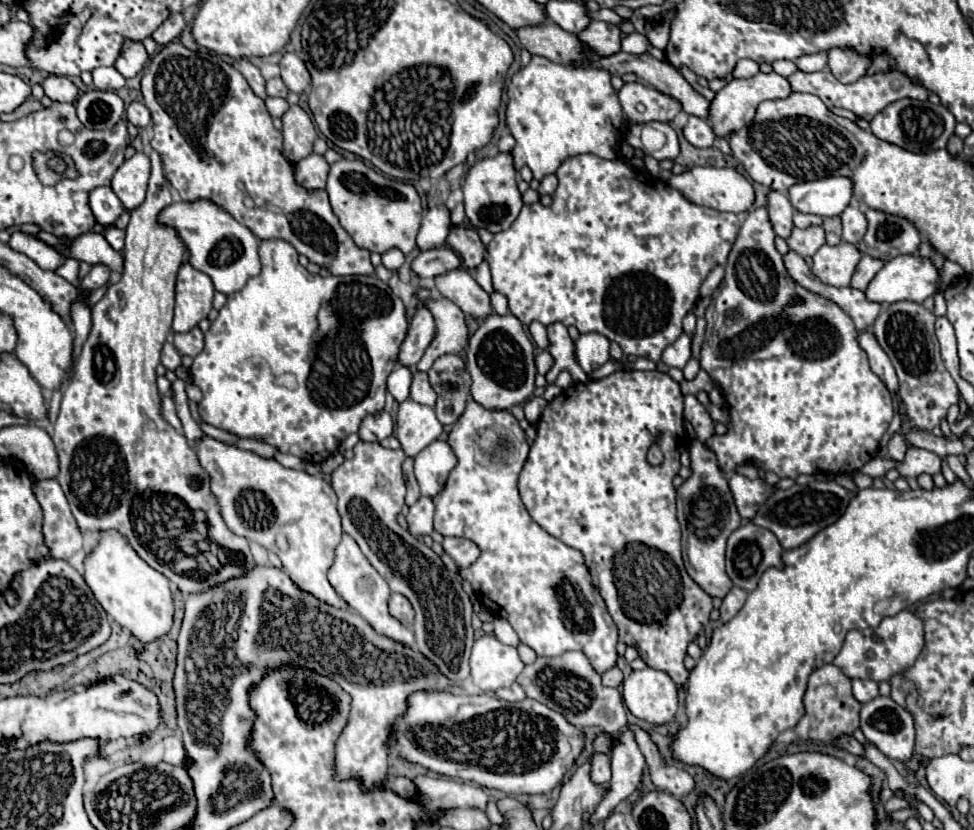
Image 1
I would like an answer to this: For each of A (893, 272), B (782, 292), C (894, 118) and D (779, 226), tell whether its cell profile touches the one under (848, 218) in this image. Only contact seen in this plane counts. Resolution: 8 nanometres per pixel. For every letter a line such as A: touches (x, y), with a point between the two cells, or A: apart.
A: apart
B: apart
C: apart
D: apart

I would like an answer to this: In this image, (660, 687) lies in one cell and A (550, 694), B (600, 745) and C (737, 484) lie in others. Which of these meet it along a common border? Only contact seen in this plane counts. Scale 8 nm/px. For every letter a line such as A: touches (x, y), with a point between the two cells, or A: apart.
A: touches (623, 703)
B: apart
C: apart

